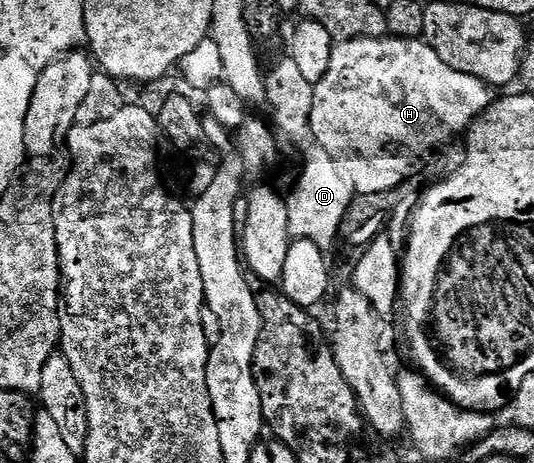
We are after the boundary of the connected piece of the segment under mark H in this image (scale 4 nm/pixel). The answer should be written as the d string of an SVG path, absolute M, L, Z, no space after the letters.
M390 36L385 38L354 38L348 42L338 43L329 60L329 72L325 72L322 80L314 83L314 88L311 118L313 133L317 136L318 143L336 162L338 170L355 190L356 195L389 192L401 185L402 182L406 182L408 178L412 177L414 170L411 169L414 168L415 161L422 154L427 154L430 150L435 150L438 146L453 141L458 134L459 137L466 135L472 124L491 107L493 101L492 87L488 86L486 82L482 82L477 76L457 72L457 68L449 68L449 64L445 64L445 60L441 60L441 56L437 56L437 52L426 40Z

